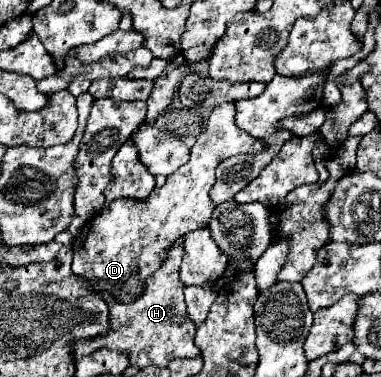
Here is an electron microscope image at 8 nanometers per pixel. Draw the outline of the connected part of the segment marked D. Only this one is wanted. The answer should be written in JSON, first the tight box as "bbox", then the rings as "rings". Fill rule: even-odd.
{"bbox":[73,103,263,303],"rings":[[[233,103],[217,105],[211,111],[205,131],[191,147],[191,159],[177,169],[177,173],[169,175],[163,187],[153,189],[145,205],[137,205],[137,201],[117,201],[117,205],[111,205],[107,211],[83,225],[81,233],[73,241],[73,273],[83,277],[93,293],[107,291],[119,303],[133,303],[145,289],[145,279],[161,267],[165,253],[173,243],[185,233],[209,225],[215,209],[209,191],[215,183],[217,165],[231,155],[259,153],[263,149],[263,141],[237,129]],[[129,287],[135,287],[135,295],[129,293]]]}

